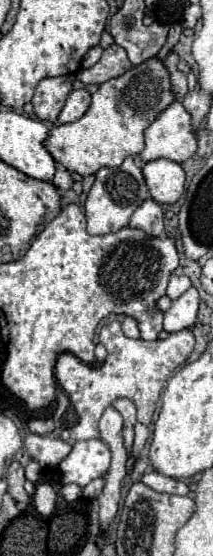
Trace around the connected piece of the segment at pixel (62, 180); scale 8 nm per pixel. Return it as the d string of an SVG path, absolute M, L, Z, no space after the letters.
M57 167L57 173L55 173L52 183L55 183L55 185L61 189L61 193L65 193L65 191L71 189L73 177L71 177L71 173L67 173L65 169Z

